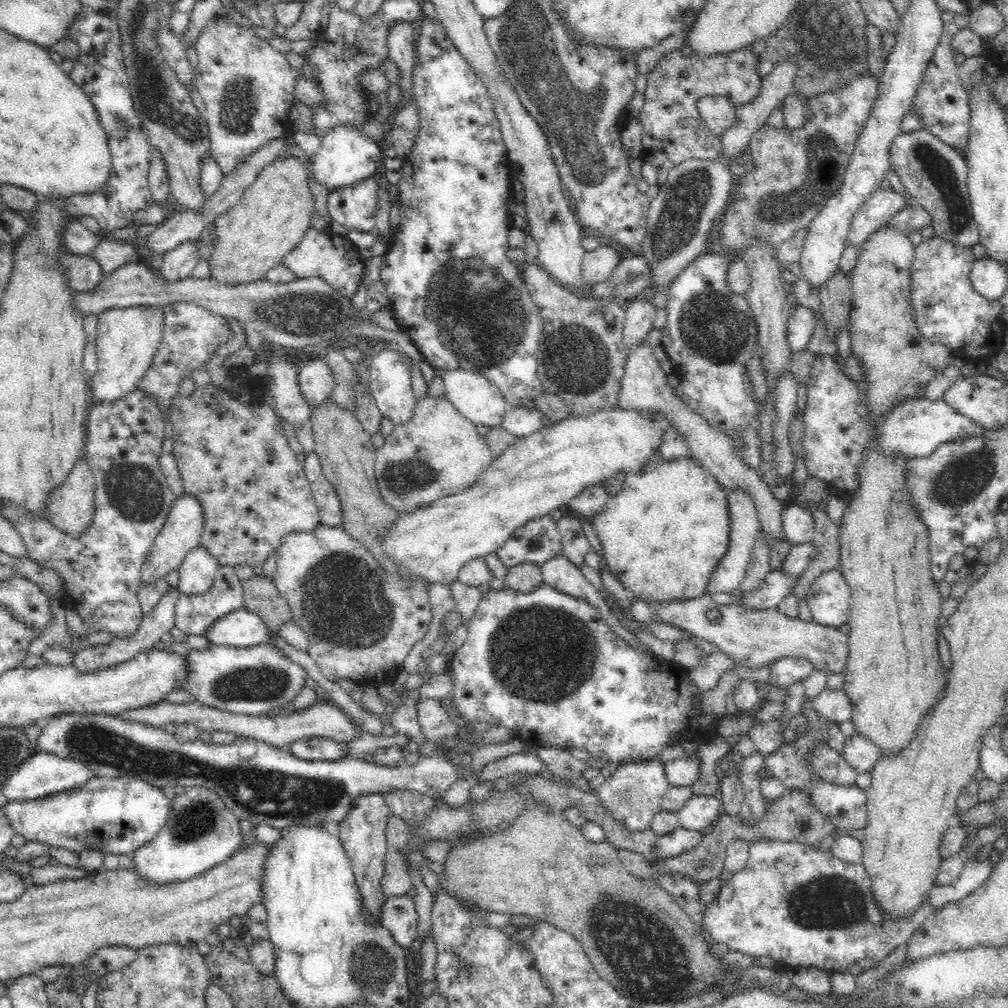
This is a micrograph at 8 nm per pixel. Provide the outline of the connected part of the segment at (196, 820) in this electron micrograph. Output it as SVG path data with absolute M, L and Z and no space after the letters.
M188 786L170 805L172 814L162 830L131 854L131 868L142 881L166 885L191 880L222 864L246 844L238 831L239 818L224 806L215 792L201 786Z

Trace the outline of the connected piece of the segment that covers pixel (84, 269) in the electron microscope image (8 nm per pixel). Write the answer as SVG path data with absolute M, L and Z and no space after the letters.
M64 252L64 254L60 254L60 265L64 265L64 269L66 269L70 287L78 293L94 290L106 277L100 263L91 256Z

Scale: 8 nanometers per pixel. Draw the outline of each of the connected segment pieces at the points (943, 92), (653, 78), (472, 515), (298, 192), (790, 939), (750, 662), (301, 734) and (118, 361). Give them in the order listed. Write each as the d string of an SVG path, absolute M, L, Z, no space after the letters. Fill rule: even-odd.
M968 13L955 14L954 20L948 25L944 25L940 45L935 51L932 63L926 68L924 78L916 90L916 96L912 98L912 106L915 104L917 108L921 108L925 128L930 134L940 138L942 142L952 146L959 146L965 149L968 142L968 131L970 128L970 111L968 102L968 93L966 86L961 82L952 57L950 49L951 36L968 28L970 15Z
M684 46L674 52L667 53L656 68L647 74L647 89L642 95L644 104L639 117L644 125L641 143L644 151L642 159L652 163L658 171L657 184L665 182L667 174L679 164L688 159L718 160L722 158L724 145L722 137L712 132L700 118L696 101L708 95L727 96L734 105L745 105L754 100L761 91L761 80L755 68L763 58L757 58L752 53L752 48L742 48L734 53L702 59L691 52L690 47Z
M618 406L610 408L600 408L600 410L594 410L592 414L586 415L570 415L560 422L552 423L550 426L545 426L541 430L534 432L531 436L518 438L515 444L508 447L503 454L496 457L495 460L490 464L487 472L484 472L484 476L480 480L472 484L462 492L457 492L454 495L450 495L444 498L435 500L430 506L426 508L418 508L414 512L402 513L401 516L396 520L396 524L393 524L393 528L389 529L383 537L384 551L388 551L388 555L392 556L392 559L396 563L404 565L404 567L410 569L413 574L424 578L431 583L446 583L451 584L454 581L458 581L458 574L460 569L473 558L485 557L491 552L496 552L500 549L511 537L512 534L522 526L525 526L530 520L538 520L542 516L550 514L551 511L560 509L565 504L569 504L570 500L578 494L582 494L583 490L596 486L602 485L606 480L617 476L618 474L624 475L640 475L645 472L645 469L656 459L654 459L655 452L661 448L663 444L663 437L665 431L661 428L661 425L657 420L653 420L649 415L648 411L640 410L625 410L624 408L618 408Z
M289 154L287 157L274 160L270 166L266 166L266 168L258 174L258 178L256 178L254 184L252 184L252 186L247 188L246 192L244 192L240 203L236 204L236 206L233 206L232 208L229 208L228 212L224 212L224 214L221 214L214 219L214 225L216 225L216 232L214 232L216 233L216 246L212 248L214 252L211 258L210 278L223 282L224 284L242 284L247 283L248 281L263 280L264 274L266 274L270 268L280 265L284 256L286 256L288 252L296 246L296 244L304 240L304 234L308 232L308 228L310 228L310 224L312 224L312 214L315 213L315 208L314 196L312 196L310 182L308 181L310 178L312 178L312 165L310 158L306 161Z
M758 840L758 842L752 842L749 845L749 859L747 860L747 865L742 869L742 872L734 873L728 884L720 888L720 892L716 895L716 900L714 900L708 908L704 911L703 926L704 930L709 932L709 937L711 942L725 944L728 947L728 951L738 952L746 957L750 956L752 959L756 958L766 958L773 960L775 963L780 963L781 965L790 967L816 967L832 972L843 972L859 975L861 972L872 968L878 961L886 958L886 956L893 950L895 950L901 944L907 944L912 936L915 934L916 930L920 928L920 925L924 923L926 918L929 918L932 913L941 910L948 903L956 902L958 900L963 900L966 896L970 895L976 888L979 888L991 874L991 866L989 860L983 863L974 863L972 859L966 862L966 866L962 868L962 873L957 880L948 884L948 886L934 886L926 895L926 900L914 910L910 912L908 916L904 918L893 918L893 916L887 916L884 910L876 900L873 892L873 883L866 871L866 867L863 863L858 864L844 864L838 859L831 855L831 852L818 851L816 846L811 846L811 844L796 844L793 842L776 842L775 840Z
M708 594L687 599L658 601L644 600L654 616L654 621L666 622L670 626L686 630L690 635L716 644L719 650L736 660L745 662L754 672L764 663L774 662L787 656L802 656L814 663L816 670L829 675L844 673L847 663L848 637L836 627L824 626L816 622L804 623L798 618L788 618L777 608L755 609L733 602L717 606ZM710 610L719 610L719 623L708 618Z
M318 700L305 709L295 710L293 713L275 713L273 716L232 714L192 702L173 704L160 701L154 705L128 710L121 716L124 716L126 720L130 719L130 721L138 721L161 728L165 722L176 722L177 724L194 722L199 731L212 732L218 730L235 734L237 737L252 737L283 749L295 740L310 737L331 738L334 742L340 743L347 743L349 740L358 738L357 728L349 722L344 711L331 701Z
M150 306L115 308L98 314L98 320L95 340L98 370L92 376L91 391L94 401L112 402L136 391L136 381L150 366L162 340L164 309Z

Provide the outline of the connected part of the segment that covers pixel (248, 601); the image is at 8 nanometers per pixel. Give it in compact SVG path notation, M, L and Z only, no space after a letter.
M264 574L254 575L248 580L243 580L243 607L261 618L270 636L278 635L284 624L293 622L288 601L280 595L272 577Z

